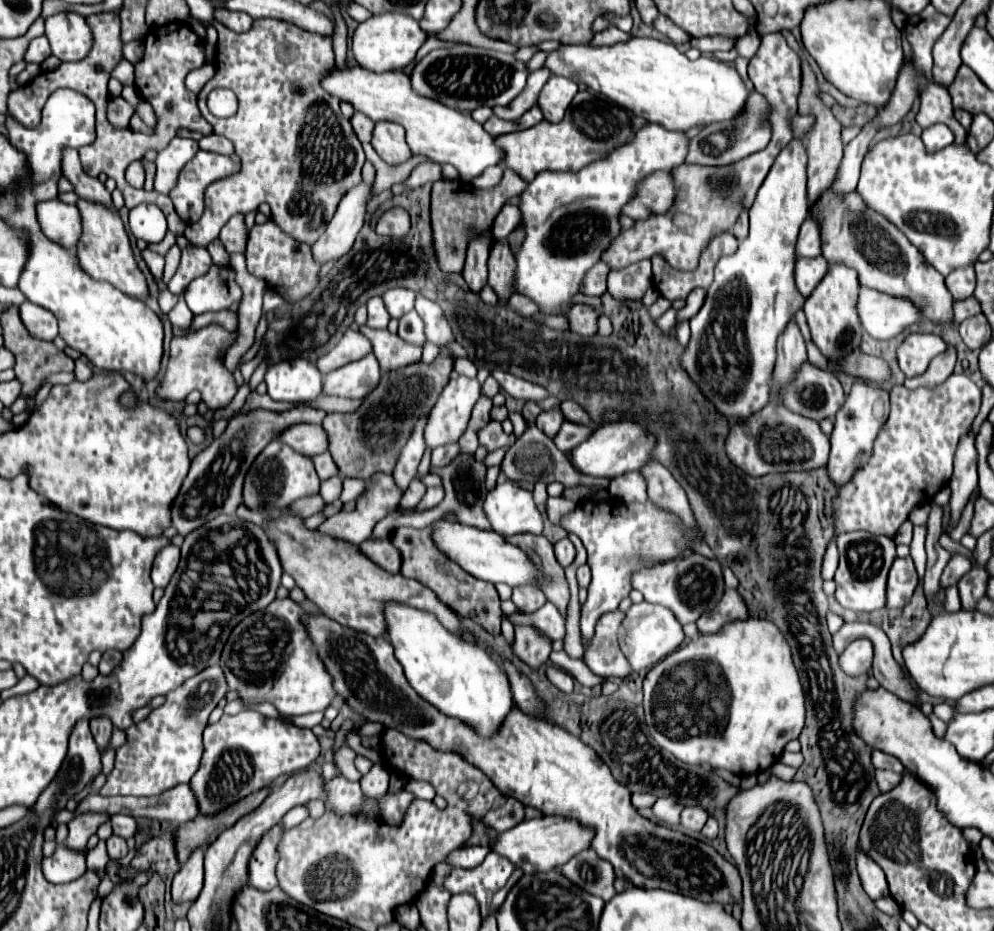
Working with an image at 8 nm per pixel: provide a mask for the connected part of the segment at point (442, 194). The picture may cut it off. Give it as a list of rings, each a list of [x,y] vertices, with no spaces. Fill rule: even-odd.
[[[508,168],[504,170],[502,182],[490,190],[474,188],[462,182],[460,178],[434,182],[432,200],[430,200],[430,218],[432,218],[432,242],[436,246],[436,258],[440,258],[440,270],[444,270],[446,274],[462,272],[472,226],[476,232],[488,230],[496,214],[504,206],[504,202],[512,196],[520,196],[526,190],[526,186],[528,184],[514,170],[508,170]]]

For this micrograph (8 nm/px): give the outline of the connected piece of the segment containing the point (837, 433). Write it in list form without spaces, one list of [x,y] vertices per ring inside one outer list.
[[[854,382],[844,406],[834,416],[834,432],[830,436],[832,452],[828,460],[828,474],[836,486],[850,482],[856,468],[868,462],[868,458],[872,456],[872,442],[880,426],[888,418],[888,410],[888,390],[884,390],[882,386],[872,386],[872,382]]]

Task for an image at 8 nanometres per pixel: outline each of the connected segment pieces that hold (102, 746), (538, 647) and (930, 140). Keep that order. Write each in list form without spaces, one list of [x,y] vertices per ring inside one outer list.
[[[94,718],[90,722],[90,730],[92,730],[92,736],[96,740],[96,746],[100,752],[106,750],[110,738],[112,738],[112,722],[108,718]]]
[[[518,626],[514,640],[514,654],[530,668],[542,668],[548,664],[552,652],[552,640],[532,626]]]
[[[934,124],[922,132],[922,142],[928,152],[938,152],[954,142],[954,134],[946,124]]]

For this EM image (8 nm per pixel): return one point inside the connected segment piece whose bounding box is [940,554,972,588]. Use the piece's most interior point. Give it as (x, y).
(958, 566)

